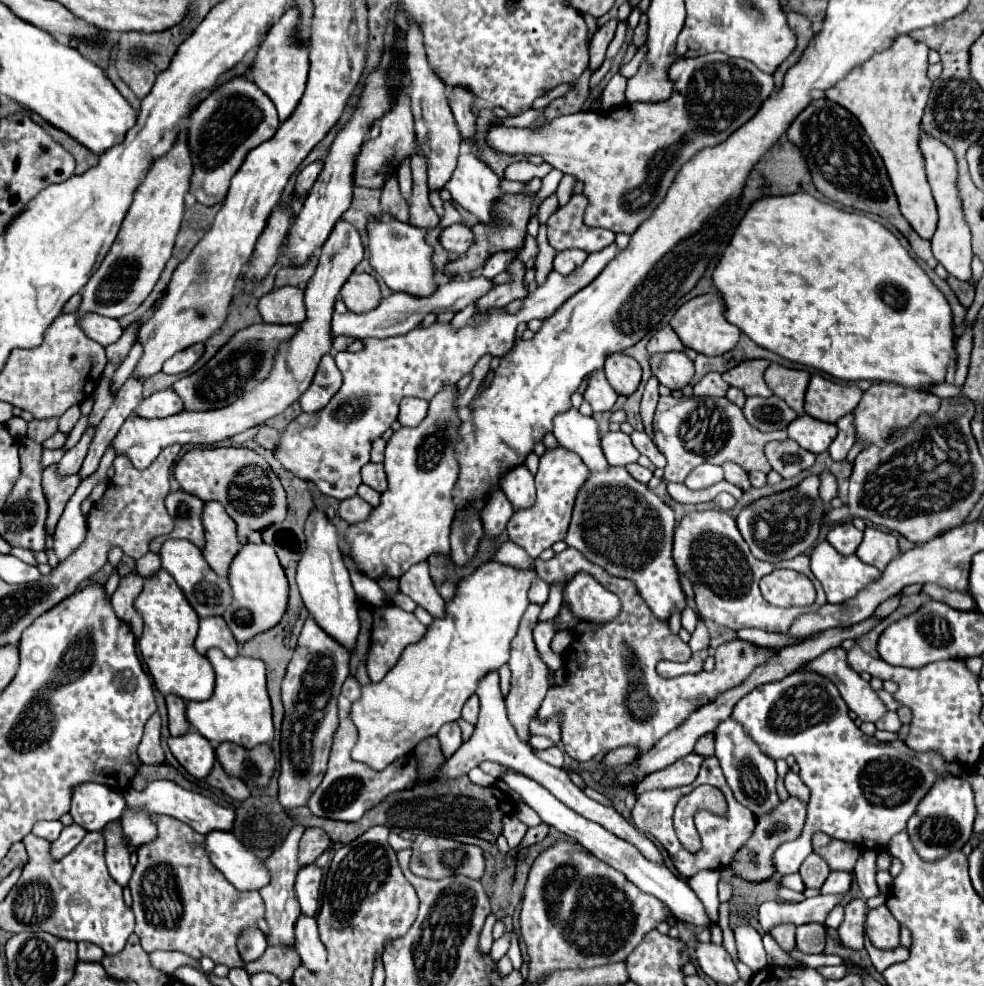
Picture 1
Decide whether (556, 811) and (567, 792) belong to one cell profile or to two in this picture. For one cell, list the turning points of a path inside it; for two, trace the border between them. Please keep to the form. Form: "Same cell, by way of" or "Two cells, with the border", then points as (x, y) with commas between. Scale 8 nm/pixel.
Two cells, with the border (517, 771), (544, 786), (551, 794), (554, 794), (563, 802), (565, 806), (574, 810), (583, 818), (596, 822), (609, 830)

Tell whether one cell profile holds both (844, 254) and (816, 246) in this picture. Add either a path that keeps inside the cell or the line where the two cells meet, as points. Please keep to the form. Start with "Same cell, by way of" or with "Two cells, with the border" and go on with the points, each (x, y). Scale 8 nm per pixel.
Same cell, by way of (830, 247)

